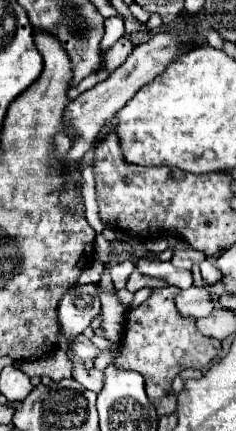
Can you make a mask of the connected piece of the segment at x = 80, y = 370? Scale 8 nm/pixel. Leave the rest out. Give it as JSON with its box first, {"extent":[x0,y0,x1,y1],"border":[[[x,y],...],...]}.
{"extent":[72,357,104,393],"border":[[[72,357],[72,363],[74,363],[74,379],[80,385],[84,385],[86,389],[90,389],[94,393],[100,393],[100,389],[104,387],[104,373],[98,371],[98,369],[86,371],[84,361],[80,361],[78,357]]]}

